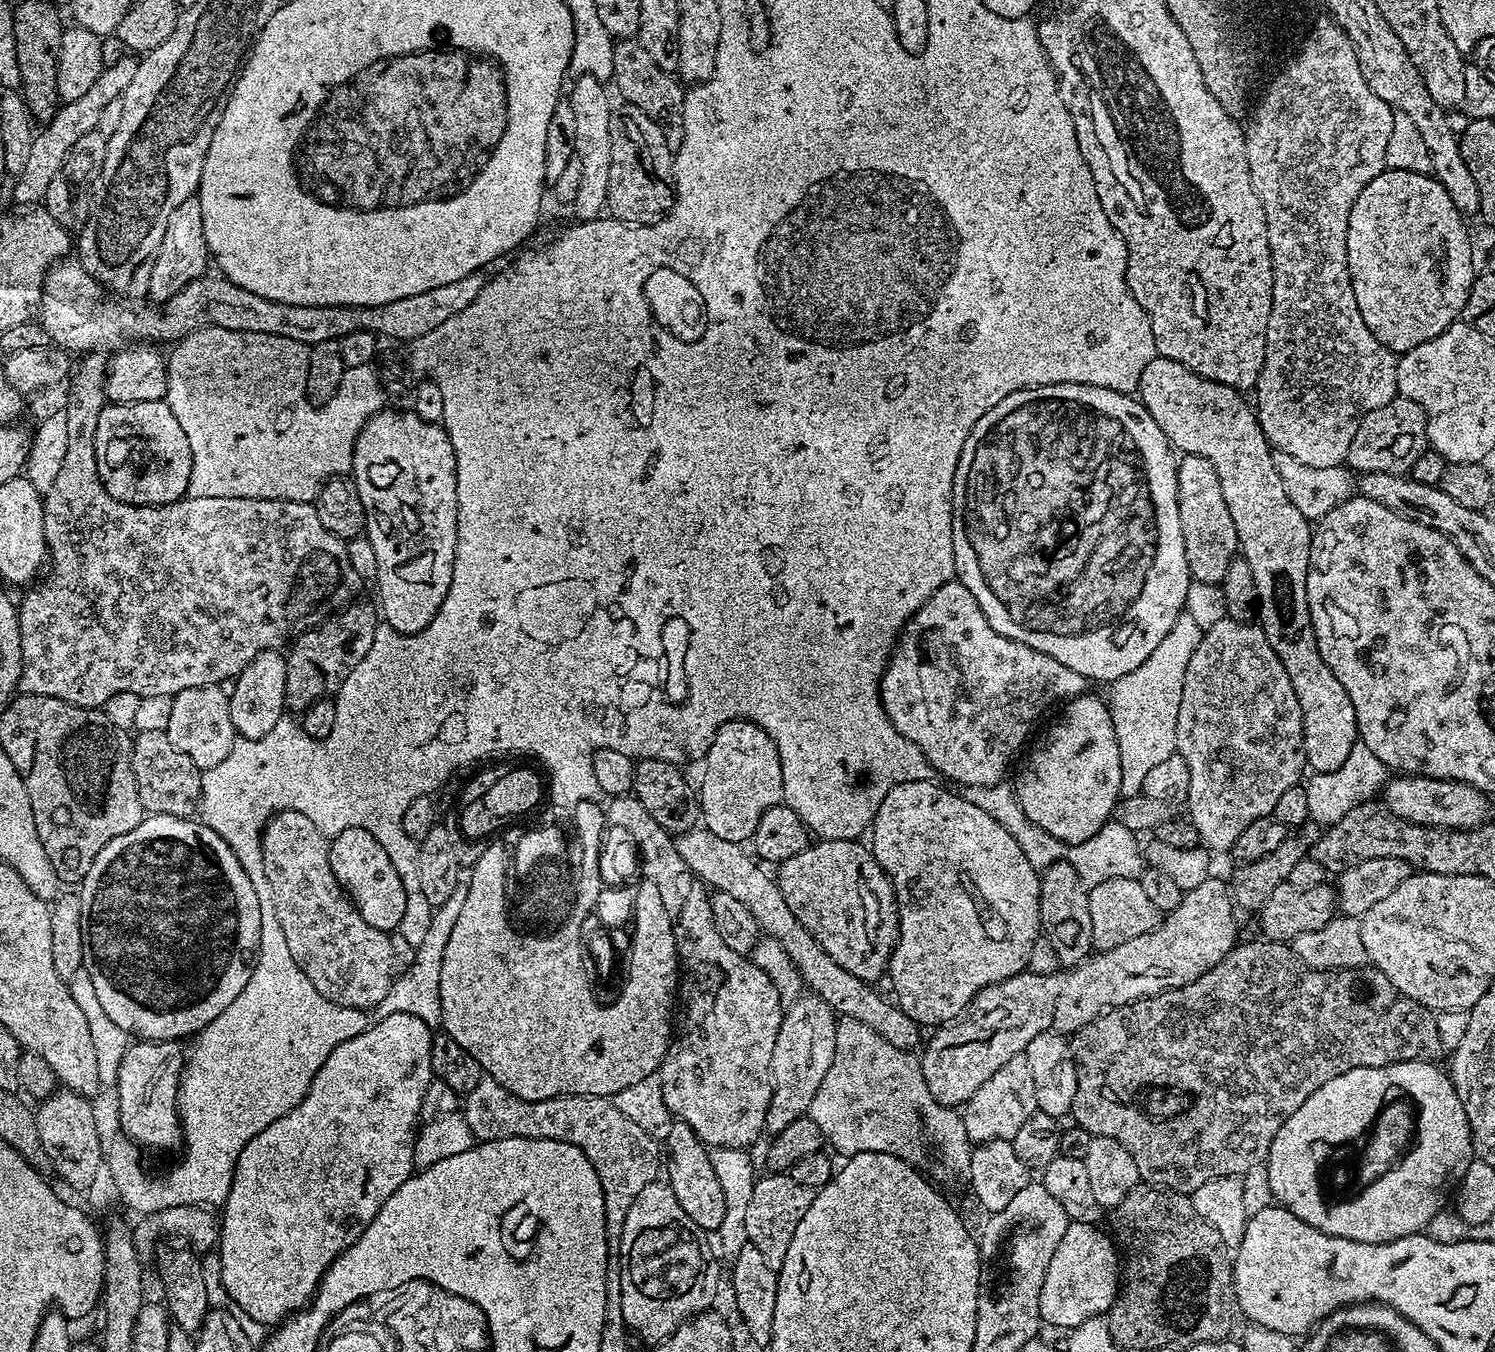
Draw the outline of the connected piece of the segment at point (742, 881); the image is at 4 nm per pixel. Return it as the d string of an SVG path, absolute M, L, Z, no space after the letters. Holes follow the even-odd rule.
M697 826L692 828L688 832L679 833L677 835L676 841L676 849L678 850L678 854L681 855L682 860L686 862L688 866L690 866L691 870L697 877L699 877L700 880L702 880L707 887L710 887L711 889L714 889L715 891L720 891L722 893L726 893L729 895L733 895L735 899L742 902L742 905L747 906L747 908L752 908L752 911L756 913L756 916L760 917L760 920L763 920L764 923L764 930L765 935L767 937L770 937L771 939L777 940L778 943L782 946L782 950L786 950L786 954L790 958L790 962L793 963L793 966L797 968L797 972L800 975L801 979L803 980L803 983L807 985L809 989L815 995L820 996L827 1002L827 1004L830 1005L833 1012L836 1013L837 1017L840 1018L847 1018L850 1020L858 1020L860 1022L866 1022L866 1026L870 1026L870 1030L874 1030L878 1034L882 1034L882 1038L886 1038L886 1042L890 1042L890 1046L898 1046L899 1048L903 1048L905 1050L914 1050L914 1040L922 1040L922 1028L921 1025L914 1023L912 1019L910 1019L909 1016L904 1013L900 1007L898 1007L891 999L883 1000L882 997L879 996L878 993L875 992L874 989L871 988L870 985L867 984L866 981L863 980L863 975L857 974L853 969L851 968L843 968L842 966L838 966L838 962L834 962L834 958L830 958L830 954L826 954L826 950L822 950L822 946L818 946L818 942L814 937L810 934L810 930L806 930L806 926L802 926L802 922L798 922L798 918L794 918L794 910L790 910L790 906L786 906L786 898L783 898L781 888L778 887L776 884L775 879L771 876L771 873L769 874L762 868L763 865L760 865L757 862L757 859L749 852L749 854L743 849L745 848L741 843L734 843L730 842L729 839L726 838L719 838L718 835L714 834L712 831L708 830L707 828L703 826ZM912 1027L914 1027L914 1038L912 1040L908 1040L908 1034L912 1034Z

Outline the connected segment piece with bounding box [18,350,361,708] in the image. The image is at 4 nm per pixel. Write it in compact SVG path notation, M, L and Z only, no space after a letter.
M99 350L85 352L75 361L66 381L68 405L63 405L62 408L66 414L66 458L62 458L62 470L58 470L54 486L50 486L50 490L42 496L44 533L52 573L48 577L45 575L35 586L29 587L25 591L29 592L25 594L24 601L19 601L18 604L24 663L19 691L30 696L58 698L62 702L70 702L83 708L100 708L112 695L123 691L129 691L141 698L174 697L190 686L223 685L225 680L235 680L242 670L246 670L246 666L250 666L250 662L254 662L259 652L283 649L307 625L304 623L312 611L328 614L333 611L332 604L340 606L351 601L355 597L352 595L356 592L356 585L361 583L361 578L354 572L345 552L345 541L339 540L334 534L330 534L330 530L326 530L326 526L322 526L322 518L318 518L315 503L303 504L293 500L266 498L198 498L187 495L173 504L138 505L127 504L111 496L96 465L98 414L106 403L109 363L109 357Z

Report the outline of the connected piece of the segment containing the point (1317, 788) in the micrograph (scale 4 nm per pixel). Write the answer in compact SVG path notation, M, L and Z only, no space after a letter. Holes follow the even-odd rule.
M1370 746L1350 750L1346 762L1338 766L1338 770L1317 772L1307 777L1303 785L1306 790L1306 803L1309 804L1308 819L1318 822L1322 826L1331 826L1338 823L1343 816L1350 814L1360 804L1369 803L1372 796L1381 791L1390 779L1390 769L1370 750ZM1309 779L1309 780L1308 780Z

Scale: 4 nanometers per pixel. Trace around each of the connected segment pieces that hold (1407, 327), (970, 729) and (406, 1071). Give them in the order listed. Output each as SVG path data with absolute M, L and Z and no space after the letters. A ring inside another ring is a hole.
M1388 168L1380 172L1364 190L1358 194L1354 206L1350 210L1350 222L1346 230L1346 254L1348 255L1348 269L1350 282L1354 286L1354 298L1358 302L1358 314L1362 314L1362 322L1370 326L1370 334L1382 342L1391 352L1403 354L1414 350L1414 346L1422 346L1422 342L1430 342L1442 330L1460 320L1460 311L1466 306L1466 298L1470 294L1470 286L1474 279L1472 272L1472 240L1468 237L1468 228L1464 225L1465 217L1454 206L1447 191L1441 186L1435 176L1427 172L1411 172L1410 170L1394 170Z
M946 582L917 610L900 633L884 670L881 702L898 734L919 746L933 773L940 775L941 772L945 781L960 784L956 786L992 788L1007 777L1004 775L1016 751L1031 734L1036 719L1051 704L1064 702L1064 694L1073 693L1056 688L1058 672L1068 672L1070 666L1062 666L1058 658L1050 658L1050 654L1042 654L1042 650L1034 650L1026 646L1026 642L1012 644L1012 640L1000 640L1000 636L984 624L976 601L964 588Z
M390 1014L379 1017L375 1022L371 1023L369 1027L362 1034L358 1034L358 1038L350 1038L350 1042L342 1042L342 1046L338 1046L330 1054L330 1058L326 1058L326 1062L322 1062L322 1070L318 1070L318 1074L314 1074L314 1082L310 1082L310 1090L302 1098L302 1102L298 1106L294 1106L294 1110L290 1110L290 1114L286 1114L279 1119L275 1127L267 1129L264 1132L264 1137L252 1141L252 1146L247 1146L241 1150L238 1158L237 1172L235 1172L234 1193L231 1202L226 1202L222 1205L222 1231L220 1233L220 1243L218 1245L218 1255L221 1260L221 1278L224 1283L225 1290L228 1291L228 1296L233 1305L240 1307L246 1315L252 1320L257 1320L260 1324L272 1324L271 1326L279 1325L281 1322L287 1321L290 1314L297 1310L303 1309L316 1295L316 1289L320 1287L320 1279L328 1272L328 1268L333 1264L339 1256L346 1251L354 1242L358 1242L358 1238L368 1228L368 1223L380 1213L380 1207L390 1198L390 1194L394 1194L394 1190L398 1190L398 1186L405 1184L414 1172L412 1163L414 1162L414 1142L416 1141L416 1134L418 1125L421 1123L420 1110L422 1106L422 1097L426 1094L426 1088L429 1086L432 1079L432 1063L430 1062L430 1050L432 1049L433 1031L429 1028L430 1024L418 1018L414 1014ZM312 1196L332 1196L332 1204L336 1204L336 1216L332 1216L332 1224L316 1224L316 1216L312 1216L312 1204L308 1204L308 1200L312 1200Z

